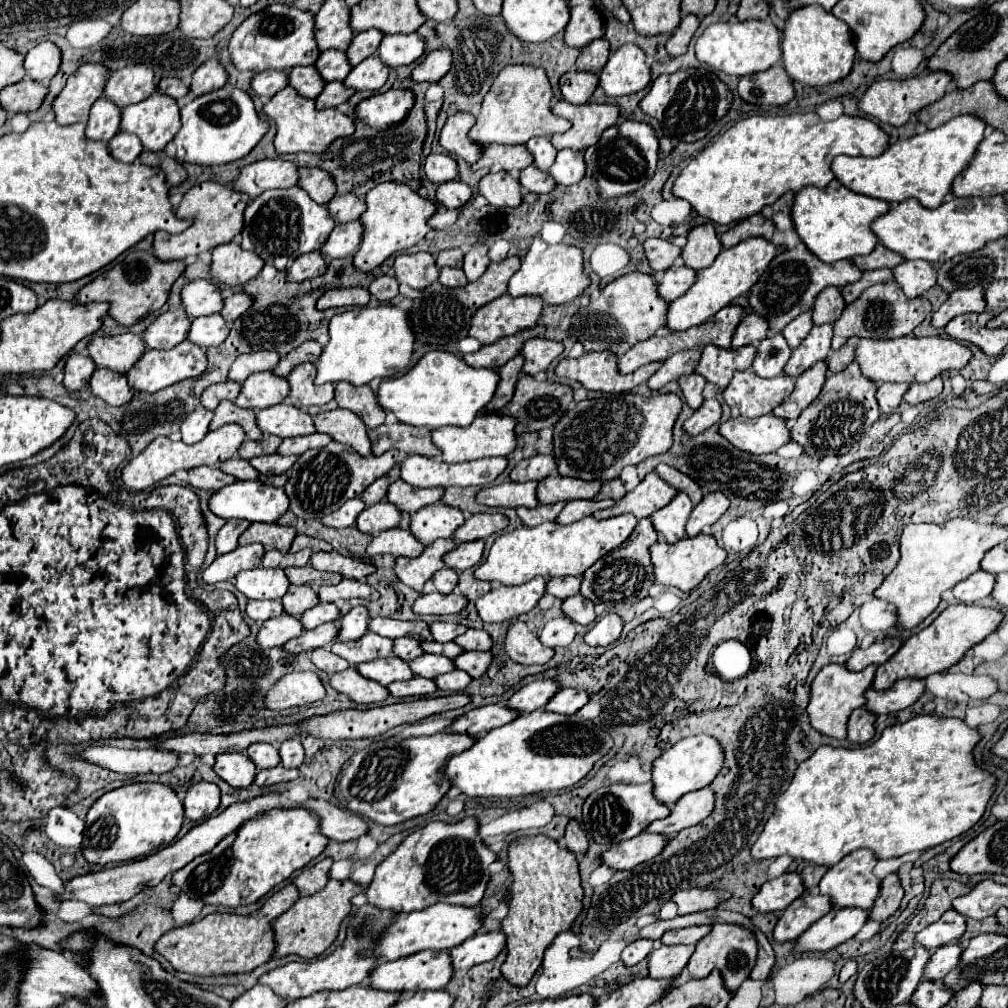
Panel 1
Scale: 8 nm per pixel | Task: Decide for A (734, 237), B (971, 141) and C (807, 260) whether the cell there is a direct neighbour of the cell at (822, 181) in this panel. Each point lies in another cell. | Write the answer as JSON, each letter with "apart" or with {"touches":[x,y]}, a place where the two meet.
{"A":{"touches":[748,217]},"B":{"touches":[854,155]},"C":"apart"}

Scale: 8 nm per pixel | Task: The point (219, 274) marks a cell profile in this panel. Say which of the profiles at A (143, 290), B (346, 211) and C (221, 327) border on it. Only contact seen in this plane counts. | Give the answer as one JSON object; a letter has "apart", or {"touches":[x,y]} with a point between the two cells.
{"A":"apart","B":"apart","C":"apart"}

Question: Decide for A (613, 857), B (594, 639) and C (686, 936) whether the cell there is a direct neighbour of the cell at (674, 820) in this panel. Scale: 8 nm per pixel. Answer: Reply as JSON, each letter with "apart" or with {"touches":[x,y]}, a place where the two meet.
{"A":{"touches":[656,833]},"B":"apart","C":"apart"}

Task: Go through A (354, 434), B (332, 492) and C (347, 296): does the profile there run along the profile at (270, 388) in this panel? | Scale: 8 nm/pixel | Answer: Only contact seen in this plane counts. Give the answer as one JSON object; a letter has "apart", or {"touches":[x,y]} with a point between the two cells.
{"A":"apart","B":"apart","C":"apart"}

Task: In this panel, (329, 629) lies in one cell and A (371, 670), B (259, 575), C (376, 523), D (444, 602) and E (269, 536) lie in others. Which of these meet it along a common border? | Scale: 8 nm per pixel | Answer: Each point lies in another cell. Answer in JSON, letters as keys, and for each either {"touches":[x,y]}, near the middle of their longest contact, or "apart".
{"A":"apart","B":"apart","C":"apart","D":"apart","E":"apart"}

